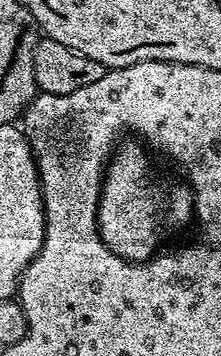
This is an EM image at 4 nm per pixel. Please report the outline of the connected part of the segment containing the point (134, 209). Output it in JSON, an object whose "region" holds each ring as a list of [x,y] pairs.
{"region":[[[126,139],[115,147],[110,163],[106,165],[106,174],[102,177],[102,193],[98,199],[98,235],[108,250],[125,260],[149,260],[159,251],[158,235],[161,232],[178,228],[189,220],[191,223],[194,193],[185,183],[166,192],[165,186],[157,184],[150,173],[147,149],[137,139]]]}

